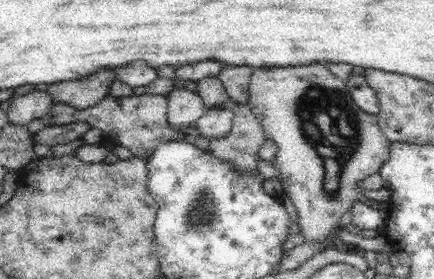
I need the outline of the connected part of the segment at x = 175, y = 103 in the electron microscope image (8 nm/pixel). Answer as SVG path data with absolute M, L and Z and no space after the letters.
M185 88L173 89L166 97L168 100L167 121L178 132L179 129L196 122L208 109L198 91L188 91Z

